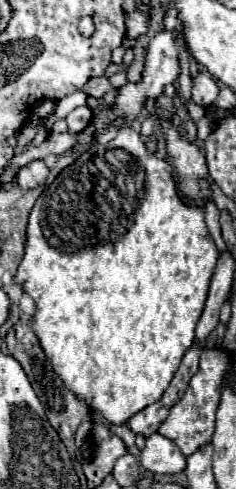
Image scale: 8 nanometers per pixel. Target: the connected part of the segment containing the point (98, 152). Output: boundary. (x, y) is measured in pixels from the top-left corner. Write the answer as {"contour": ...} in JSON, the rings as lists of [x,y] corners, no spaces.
{"contour":[[[124,124],[112,142],[94,144],[78,160],[74,160],[70,166],[66,166],[56,176],[56,180],[40,194],[40,198],[36,200],[36,204],[28,216],[26,248],[24,248],[24,258],[22,258],[18,272],[16,272],[16,282],[36,302],[34,332],[38,334],[38,340],[42,342],[42,350],[50,358],[54,372],[62,378],[62,382],[66,382],[66,388],[72,390],[76,396],[84,398],[94,410],[102,412],[110,424],[124,424],[136,412],[140,412],[142,408],[146,408],[162,398],[174,372],[178,370],[178,364],[180,364],[184,352],[192,346],[194,330],[196,330],[198,318],[204,310],[210,278],[216,268],[218,250],[214,246],[214,240],[212,240],[208,228],[206,228],[204,210],[194,204],[182,202],[172,174],[174,174],[174,168],[170,166],[170,162],[160,160],[152,152],[148,152],[146,144],[140,140],[140,134],[136,130],[132,130],[128,124]]]}

